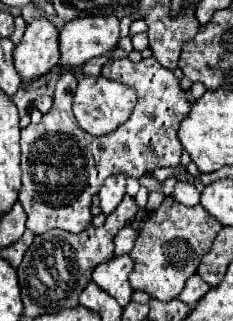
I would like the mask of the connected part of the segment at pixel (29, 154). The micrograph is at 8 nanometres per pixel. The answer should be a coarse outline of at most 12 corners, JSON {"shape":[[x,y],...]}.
{"shape":[[154,57],[112,59],[124,127],[74,123],[76,77],[22,129],[26,227],[80,233],[110,175],[176,167],[190,101]]}

